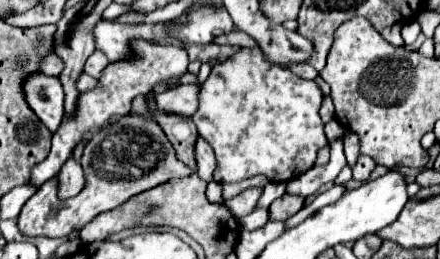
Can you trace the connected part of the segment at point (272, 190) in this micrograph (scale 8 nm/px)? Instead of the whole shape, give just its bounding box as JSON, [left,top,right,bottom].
[255,182,285,210]

